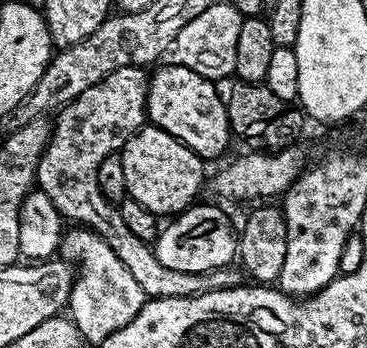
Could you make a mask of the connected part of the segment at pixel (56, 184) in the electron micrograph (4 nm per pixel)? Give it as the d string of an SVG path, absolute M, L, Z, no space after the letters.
M142 66L119 67L119 71L111 71L107 79L99 79L95 87L87 87L83 95L63 106L52 122L53 133L35 170L36 188L45 193L51 203L55 203L66 222L99 234L109 244L111 251L115 251L115 255L123 260L124 266L148 298L194 297L207 291L234 289L245 279L244 272L235 265L201 273L174 271L163 266L156 252L146 242L127 231L120 208L108 201L103 191L99 191L99 163L103 163L107 155L120 153L146 124L148 90L149 77Z

